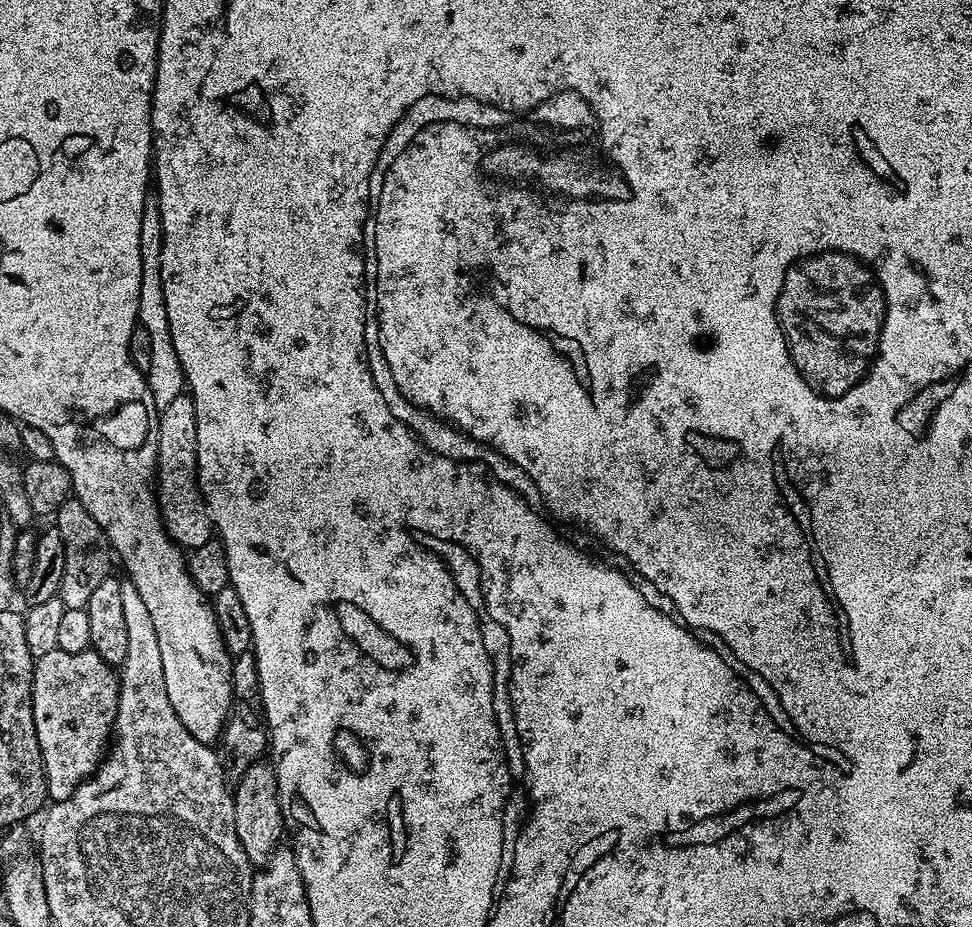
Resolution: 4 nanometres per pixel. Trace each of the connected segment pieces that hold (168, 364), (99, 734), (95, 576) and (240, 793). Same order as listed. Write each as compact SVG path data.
M155 199L144 201L142 214L142 234L140 249L142 250L142 290L138 294L138 324L150 334L151 361L150 370L146 373L148 389L154 398L157 409L163 410L174 402L174 398L185 395L184 371L178 362L178 354L174 354L174 342L170 342L170 322L166 318L166 298L162 298L162 270L160 255L164 231L160 221L160 205Z
M55 648L50 654L35 657L32 665L34 730L42 750L49 801L70 798L72 791L100 767L116 726L119 693L117 669L94 651L66 654L66 650Z
M69 498L58 506L54 514L54 526L58 534L62 534L62 546L66 554L62 584L59 590L60 601L65 608L87 608L94 589L113 571L114 553L108 543L106 534L94 518L90 518L90 510L82 506L75 498Z
M257 762L250 765L245 772L239 773L237 784L234 784L232 797L234 798L234 830L238 830L238 842L242 844L242 850L246 852L246 858L254 866L263 866L270 858L275 848L281 847L285 839L284 811L280 805L278 794L278 778L274 774L271 763Z

